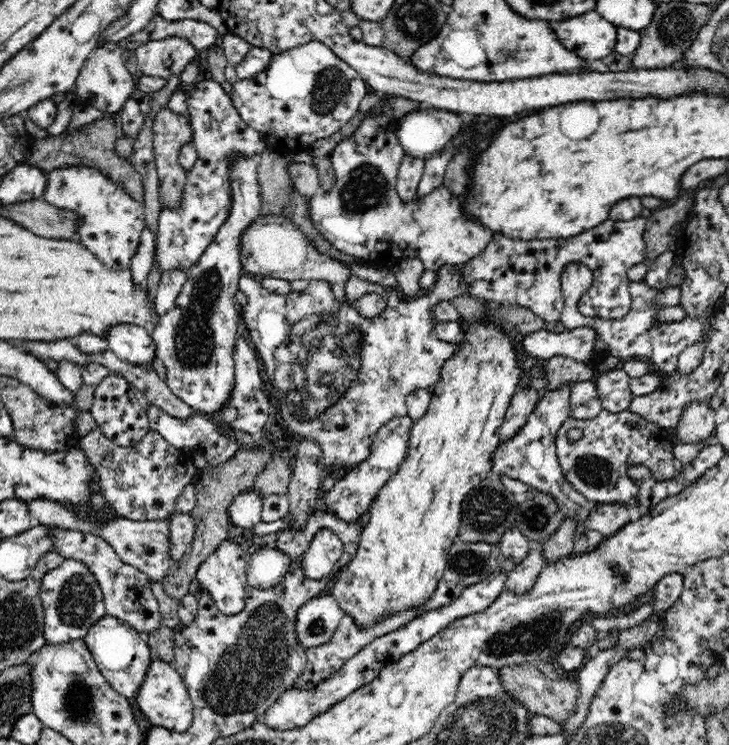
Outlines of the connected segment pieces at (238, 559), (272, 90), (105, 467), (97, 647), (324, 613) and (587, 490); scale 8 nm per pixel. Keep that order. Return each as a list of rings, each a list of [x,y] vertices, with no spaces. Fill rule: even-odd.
[[[223,540],[221,545],[198,567],[195,578],[213,598],[215,606],[224,616],[238,614],[245,607],[248,555],[248,547]]]
[[[312,41],[272,55],[266,70],[256,76],[239,78],[233,84],[231,99],[242,120],[260,133],[268,148],[290,156],[296,152],[308,152],[313,142],[338,132],[360,112],[362,100],[369,92],[370,88],[365,81],[347,62],[340,60],[325,44]]]
[[[97,426],[77,445],[94,465],[105,504],[115,516],[137,521],[164,520],[174,512],[174,504],[186,484],[196,484],[201,470],[194,467],[193,452],[172,446],[159,432],[147,432],[138,444],[124,448],[104,436]]]
[[[106,613],[88,629],[83,639],[98,671],[111,684],[112,689],[127,698],[135,697],[152,664],[150,647],[142,634],[119,618]]]
[[[331,594],[311,598],[297,610],[295,631],[299,643],[305,649],[326,644],[344,614]]]
[[[603,408],[594,418],[586,420],[568,417],[557,430],[555,445],[557,458],[567,482],[594,503],[622,503],[626,507],[639,506],[638,480],[642,477],[637,472],[650,473],[655,480],[663,481],[673,479],[674,475],[682,472],[684,468],[678,459],[674,459],[671,433],[628,410],[613,413]],[[570,428],[580,428],[582,437],[576,441],[569,440]]]

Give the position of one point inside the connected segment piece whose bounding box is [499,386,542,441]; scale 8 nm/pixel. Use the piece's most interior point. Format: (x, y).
(524, 401)

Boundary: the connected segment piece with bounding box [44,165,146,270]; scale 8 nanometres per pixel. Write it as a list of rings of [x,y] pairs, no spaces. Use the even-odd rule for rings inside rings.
[[[70,165],[69,167],[57,168],[46,172],[46,190],[44,190],[44,201],[58,209],[71,211],[78,215],[80,226],[75,240],[84,244],[94,256],[108,268],[120,270],[120,268],[130,268],[132,260],[140,245],[140,236],[146,227],[145,208],[140,202],[134,201],[122,186],[115,184],[110,177],[100,173],[96,167],[88,165]]]

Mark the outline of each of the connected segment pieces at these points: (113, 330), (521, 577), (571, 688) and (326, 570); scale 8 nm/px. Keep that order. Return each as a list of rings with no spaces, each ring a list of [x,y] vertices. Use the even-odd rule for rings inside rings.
[[[116,324],[110,326],[107,340],[109,349],[120,359],[136,364],[152,367],[155,357],[155,344],[150,331],[136,324]]]
[[[539,542],[536,548],[530,549],[513,570],[508,573],[504,588],[512,593],[523,593],[533,587],[538,574],[546,565],[544,560],[543,542]]]
[[[532,663],[506,666],[500,669],[500,681],[506,693],[512,695],[516,701],[520,701],[522,707],[534,715],[547,716],[556,723],[564,723],[565,720],[576,711],[578,696],[580,694],[580,684],[570,682],[561,678],[545,676],[537,670],[537,666]]]
[[[323,528],[318,531],[309,548],[303,552],[307,577],[320,580],[327,576],[342,556],[342,548],[342,541],[332,530]]]

